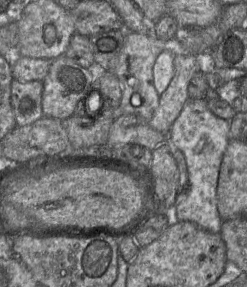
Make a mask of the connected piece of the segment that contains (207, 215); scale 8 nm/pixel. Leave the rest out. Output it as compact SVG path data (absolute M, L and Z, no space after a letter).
M188 99L179 116L173 122L169 131L169 141L180 149L185 155L188 168L188 183L178 196L176 215L179 221L191 221L201 228L211 232L220 233L222 219L217 208L217 184L223 154L230 140L230 121L218 117L207 106L206 99Z

